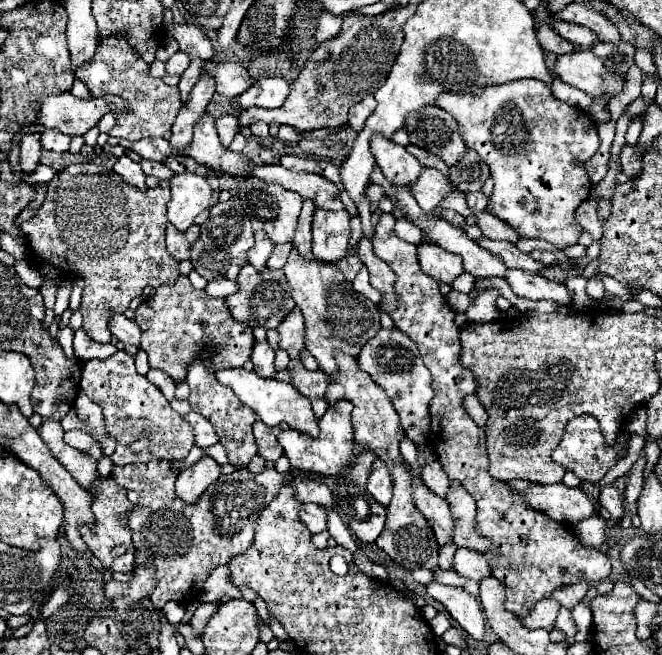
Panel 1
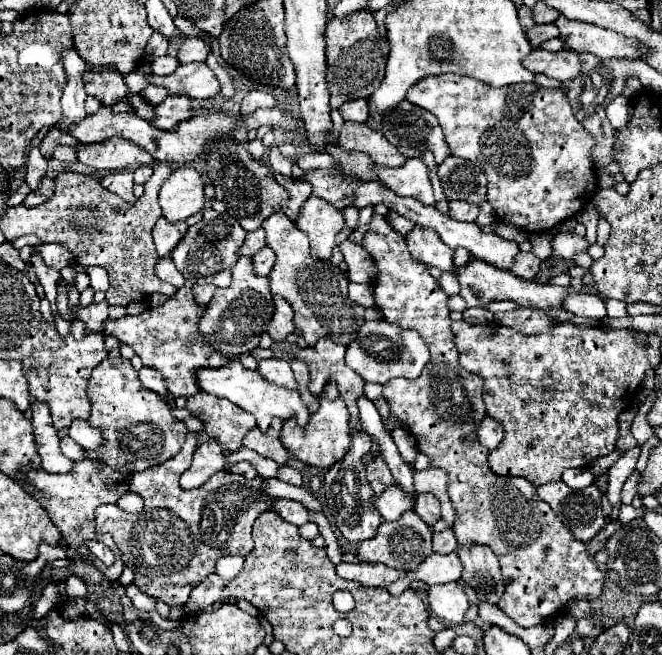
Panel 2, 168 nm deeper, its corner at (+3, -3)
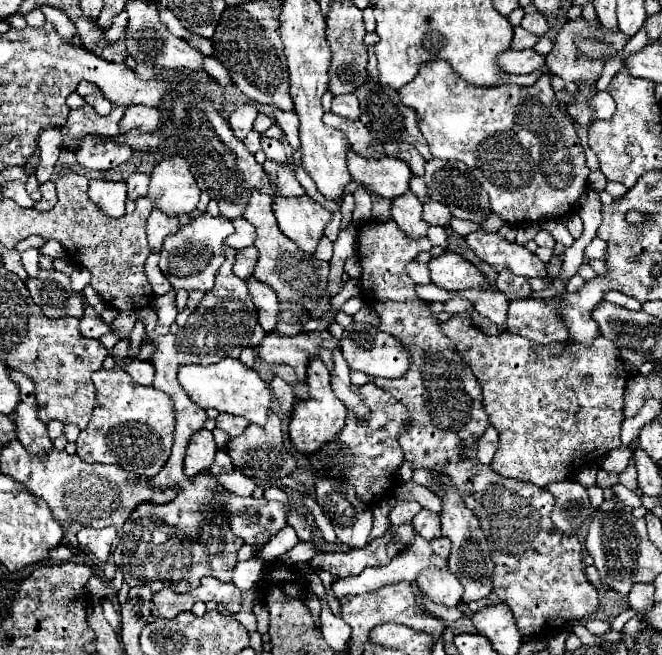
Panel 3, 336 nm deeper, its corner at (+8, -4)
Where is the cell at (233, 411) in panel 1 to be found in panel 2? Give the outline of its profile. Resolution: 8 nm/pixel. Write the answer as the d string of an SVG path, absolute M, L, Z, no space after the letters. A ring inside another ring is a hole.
M198 391L188 397L186 407L204 421L208 437L216 439L226 451L238 451L242 447L244 435L256 427L256 419L230 403L228 399L220 399Z

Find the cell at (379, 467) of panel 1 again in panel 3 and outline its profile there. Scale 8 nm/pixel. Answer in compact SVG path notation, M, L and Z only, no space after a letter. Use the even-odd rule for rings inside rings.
M399 500L393 510L389 512L389 520L391 524L403 524L403 522L411 522L413 516L421 510L421 506L417 502L411 502L411 500Z

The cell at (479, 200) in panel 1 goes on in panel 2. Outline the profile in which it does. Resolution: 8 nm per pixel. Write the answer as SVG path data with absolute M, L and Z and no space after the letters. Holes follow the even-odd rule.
M450 201L448 203L448 217L456 219L456 221L476 221L478 207L468 205L466 201Z

